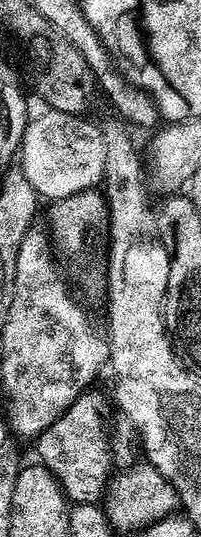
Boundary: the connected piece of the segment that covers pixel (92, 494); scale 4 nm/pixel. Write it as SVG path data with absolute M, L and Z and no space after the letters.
M90 393L81 394L36 439L38 454L43 462L41 465L58 481L67 499L74 504L101 503L112 477L108 426L106 422L102 423L102 398Z

